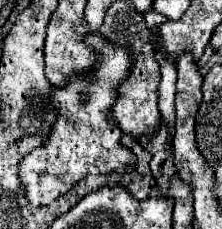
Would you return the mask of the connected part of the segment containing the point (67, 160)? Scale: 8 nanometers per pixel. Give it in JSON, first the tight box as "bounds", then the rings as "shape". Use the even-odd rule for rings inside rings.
{"bounds":[19,33,135,207],"shape":[[[97,33],[85,35],[83,41],[99,51],[99,67],[95,67],[95,71],[87,71],[87,75],[75,75],[75,79],[69,79],[67,87],[51,87],[51,107],[57,111],[51,135],[43,147],[27,153],[19,163],[19,179],[27,201],[33,207],[49,205],[85,175],[123,171],[125,165],[131,167],[131,163],[135,163],[135,155],[121,145],[121,129],[113,119],[109,119],[119,83],[123,83],[123,79],[127,79],[127,71],[131,71],[131,51],[127,51],[127,47],[107,43],[107,39]]]}

